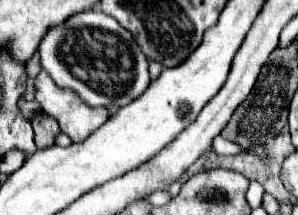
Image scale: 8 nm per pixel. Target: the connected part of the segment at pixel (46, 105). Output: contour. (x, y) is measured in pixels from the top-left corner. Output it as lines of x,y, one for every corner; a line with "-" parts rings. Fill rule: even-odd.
44,71
38,73
34,87
42,113
54,117
60,125
60,131
66,133
74,143
82,143
110,117
106,107
88,107
70,89
54,85
54,81

